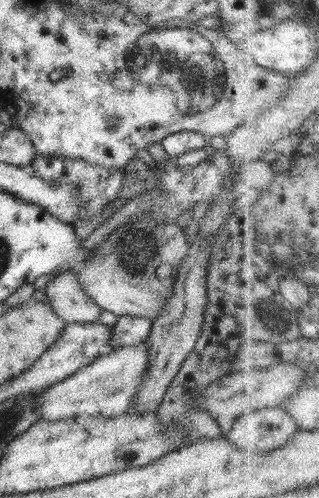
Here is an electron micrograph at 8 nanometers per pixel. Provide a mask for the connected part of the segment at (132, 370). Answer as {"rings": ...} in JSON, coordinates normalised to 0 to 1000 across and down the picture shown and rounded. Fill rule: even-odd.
{"rings":[[[451,685],[420,695],[345,701],[332,711],[301,717],[288,729],[251,737],[226,755],[179,765],[150,777],[135,789],[110,799],[110,821],[122,827],[132,843],[176,847],[235,835],[326,835],[357,839],[373,831],[395,829],[423,801],[423,791],[439,769],[461,749],[467,691]]]}

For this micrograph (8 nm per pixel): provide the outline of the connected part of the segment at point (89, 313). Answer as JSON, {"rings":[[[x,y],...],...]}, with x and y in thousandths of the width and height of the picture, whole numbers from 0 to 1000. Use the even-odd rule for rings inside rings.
{"rings":[[[219,542],[154,564],[138,586],[169,627],[207,649],[295,649],[323,624]]]}

